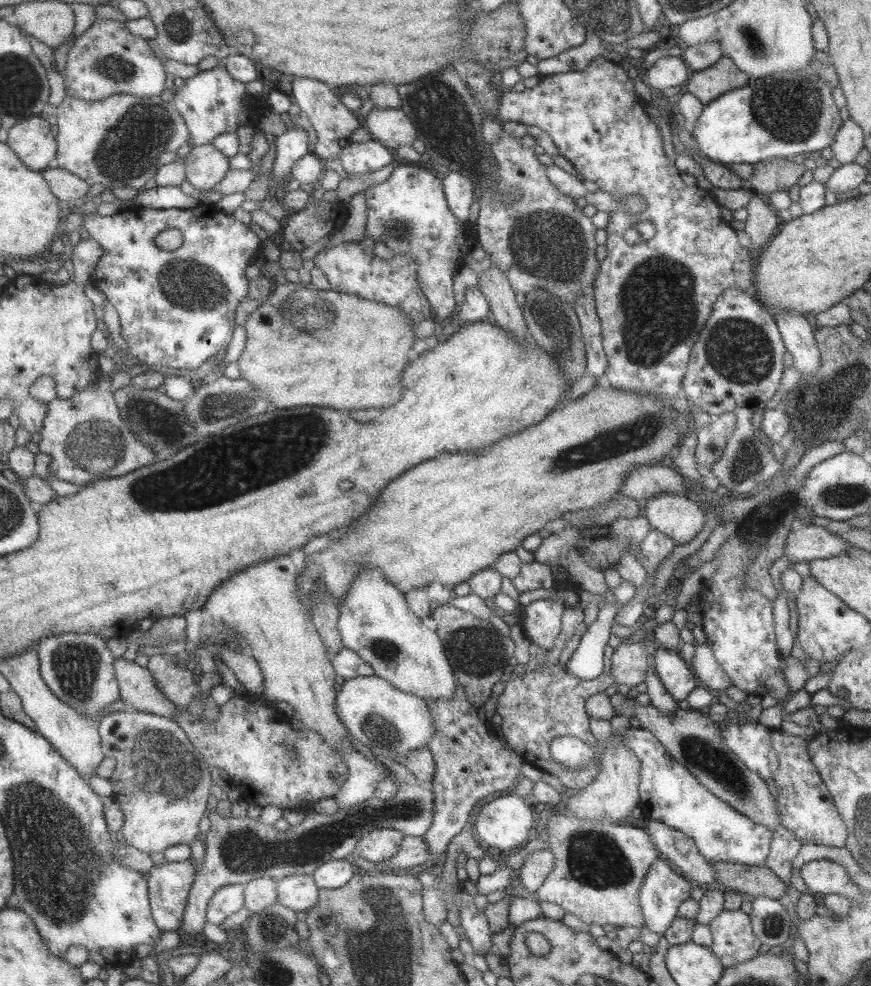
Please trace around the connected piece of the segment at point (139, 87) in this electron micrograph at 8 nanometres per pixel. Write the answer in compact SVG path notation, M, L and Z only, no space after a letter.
M95 18L92 24L79 37L74 38L73 46L66 56L64 92L68 97L88 101L101 100L112 94L135 96L155 96L163 90L165 71L163 60L157 58L147 44L147 40L129 34L125 23L112 19Z

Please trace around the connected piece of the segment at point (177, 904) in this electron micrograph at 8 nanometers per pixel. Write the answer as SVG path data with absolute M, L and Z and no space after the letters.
M191 860L155 864L147 873L150 913L161 932L179 928L195 875Z

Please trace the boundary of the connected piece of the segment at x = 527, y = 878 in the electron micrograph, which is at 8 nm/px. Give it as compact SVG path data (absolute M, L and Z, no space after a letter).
M548 848L528 854L523 860L518 874L519 881L525 888L525 893L531 896L551 870L553 870L553 855Z

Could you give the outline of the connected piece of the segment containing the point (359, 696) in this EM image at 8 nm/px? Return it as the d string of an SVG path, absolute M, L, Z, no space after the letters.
M375 674L344 679L343 684L336 688L334 704L339 720L350 735L373 750L375 756L395 760L401 766L405 766L403 762L409 752L427 748L425 743L435 732L424 699L397 690Z

